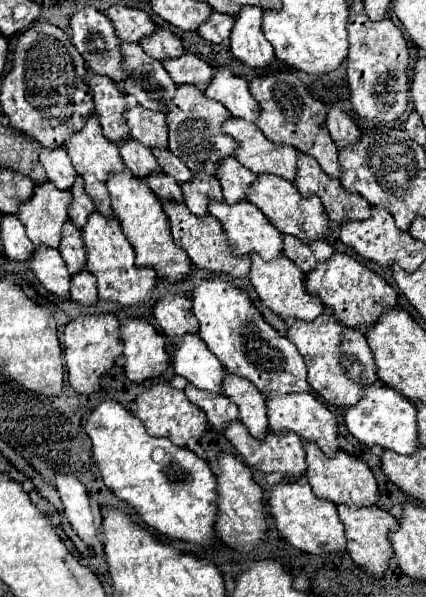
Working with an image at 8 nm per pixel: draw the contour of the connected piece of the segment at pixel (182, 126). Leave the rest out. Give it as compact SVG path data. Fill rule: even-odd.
M180 85L174 97L174 107L168 113L168 129L170 129L170 151L186 163L186 167L194 171L206 171L216 177L216 167L222 159L234 157L238 143L222 131L222 123L230 119L226 107L218 101L206 99L204 93L192 85Z

